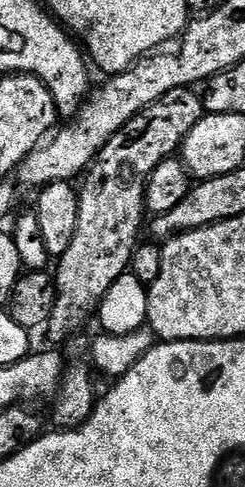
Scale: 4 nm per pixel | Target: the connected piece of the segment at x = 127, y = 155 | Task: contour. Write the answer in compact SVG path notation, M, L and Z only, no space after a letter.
M193 88L172 90L171 92L167 92L159 100L155 100L155 104L151 104L145 110L140 110L128 124L123 128L119 128L119 132L115 132L115 136L111 136L111 140L107 140L107 144L97 153L97 157L94 158L92 166L84 171L83 179L85 178L85 183L79 186L79 193L77 195L77 199L79 200L79 224L77 225L77 231L71 240L71 248L67 248L67 252L63 252L63 256L56 263L55 281L57 283L57 299L55 300L55 308L51 312L51 320L47 327L47 333L49 333L51 341L65 342L68 338L75 337L76 334L88 324L89 314L96 315L98 311L100 311L103 296L107 296L111 284L115 284L115 280L119 280L119 276L123 276L129 270L129 261L132 260L133 254L139 245L139 239L137 239L137 237L141 234L141 217L146 217L147 214L145 208L145 186L149 183L151 172L155 172L155 168L159 168L159 164L165 158L174 157L174 155L180 151L182 144L185 142L185 138L191 132L191 128L195 128L195 124L199 124L199 120L206 115L202 95L200 93L196 94L197 92L198 91Z

